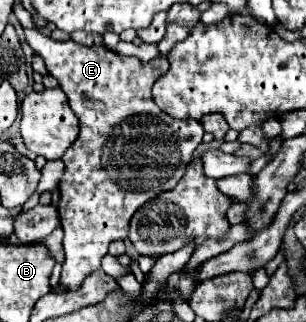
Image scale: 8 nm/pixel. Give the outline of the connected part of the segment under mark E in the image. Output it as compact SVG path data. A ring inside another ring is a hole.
M23 28L27 44L45 61L47 72L59 82L61 90L69 98L69 106L79 118L81 132L79 138L63 154L65 172L59 182L61 202L57 206L61 216L61 226L65 230L65 264L61 272L61 284L67 290L81 286L87 274L101 268L101 258L107 254L109 242L117 238L127 238L129 220L137 208L141 208L151 198L161 192L173 190L173 186L183 178L187 164L191 162L193 150L201 144L203 128L197 120L175 120L161 112L151 98L151 88L157 78L169 70L165 56L157 56L149 62L141 62L135 56L119 56L105 46L81 46L73 40L57 42L35 28Z

